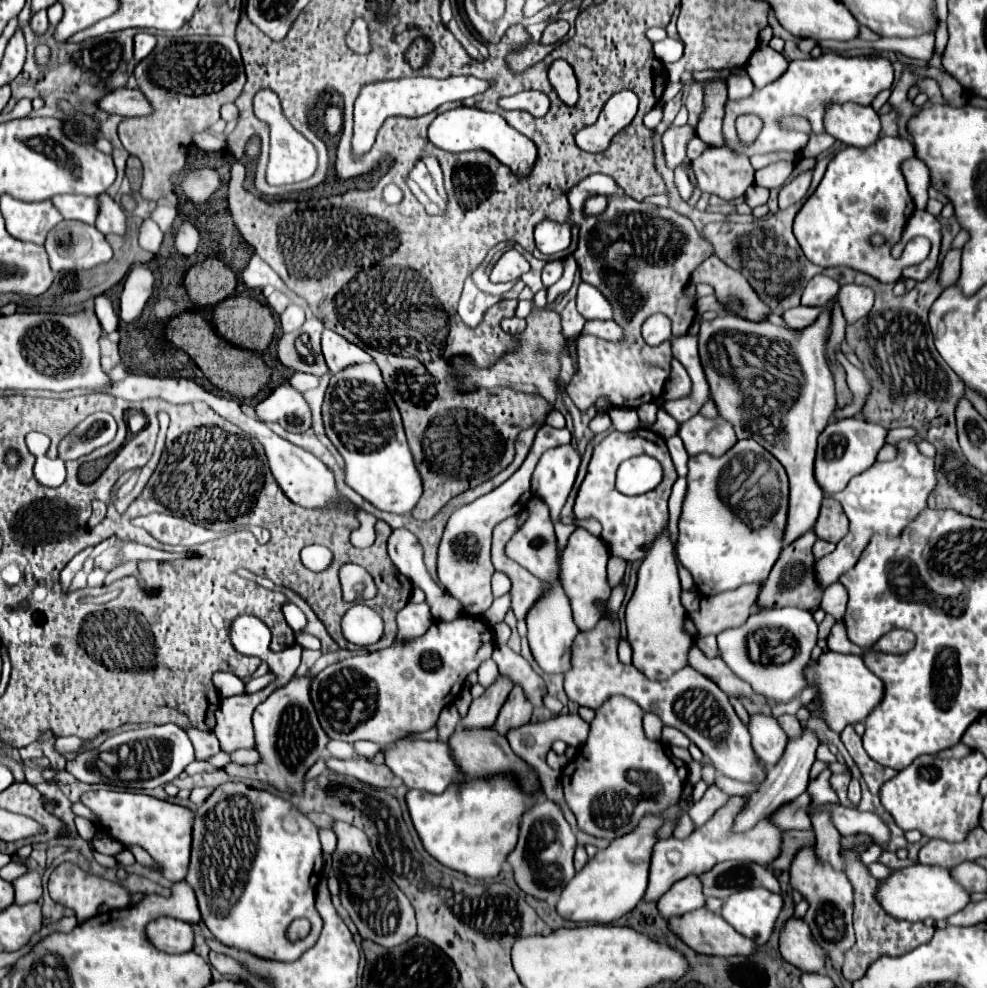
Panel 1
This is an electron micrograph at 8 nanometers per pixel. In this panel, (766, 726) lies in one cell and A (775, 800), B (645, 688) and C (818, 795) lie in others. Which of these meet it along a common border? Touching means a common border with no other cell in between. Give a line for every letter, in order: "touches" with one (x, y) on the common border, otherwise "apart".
A: touches (781, 756)
B: touches (754, 750)
C: apart

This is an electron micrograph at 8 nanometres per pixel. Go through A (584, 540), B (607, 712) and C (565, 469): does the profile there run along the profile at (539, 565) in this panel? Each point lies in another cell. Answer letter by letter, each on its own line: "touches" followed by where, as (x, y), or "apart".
A: touches (558, 566)
B: apart
C: touches (547, 505)

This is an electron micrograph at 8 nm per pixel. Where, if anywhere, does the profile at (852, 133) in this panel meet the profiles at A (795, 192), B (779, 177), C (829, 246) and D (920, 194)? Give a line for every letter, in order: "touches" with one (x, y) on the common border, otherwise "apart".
A: apart
B: apart
C: touches (859, 147)
D: apart

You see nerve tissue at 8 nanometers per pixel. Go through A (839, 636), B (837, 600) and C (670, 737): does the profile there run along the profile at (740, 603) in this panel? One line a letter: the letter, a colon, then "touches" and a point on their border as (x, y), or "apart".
A: apart
B: apart
C: apart

